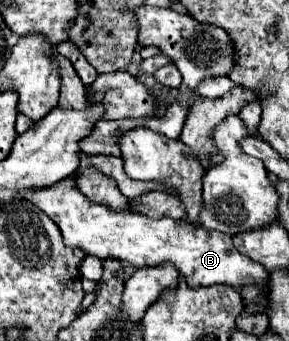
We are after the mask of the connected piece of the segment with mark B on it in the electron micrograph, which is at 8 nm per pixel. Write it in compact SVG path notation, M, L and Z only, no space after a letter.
M73 177L43 189L23 189L21 197L39 207L57 223L67 247L79 247L89 255L97 255L99 259L113 257L135 267L173 263L191 287L215 283L243 287L261 283L267 277L263 265L243 257L235 249L229 235L205 229L201 225L191 225L187 221L175 221L171 217L151 219L133 209L133 201L129 201L125 211L113 211L105 205L89 201L73 183Z

